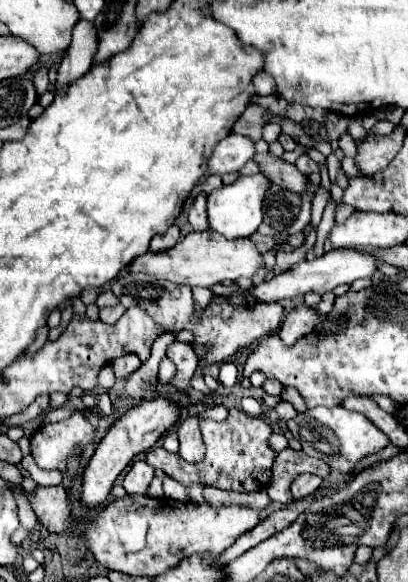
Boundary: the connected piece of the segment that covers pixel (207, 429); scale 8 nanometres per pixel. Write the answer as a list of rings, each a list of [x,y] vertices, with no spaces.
[[[230,409],[230,415],[222,421],[200,421],[202,437],[206,443],[206,457],[200,463],[188,463],[178,453],[168,453],[164,447],[156,445],[148,451],[146,463],[154,469],[164,471],[168,477],[176,479],[182,485],[202,483],[218,489],[228,491],[240,491],[240,493],[252,493],[260,491],[268,485],[272,477],[272,463],[276,459],[276,451],[268,445],[268,439],[272,435],[272,427],[262,421],[260,417],[250,417],[240,409]]]

